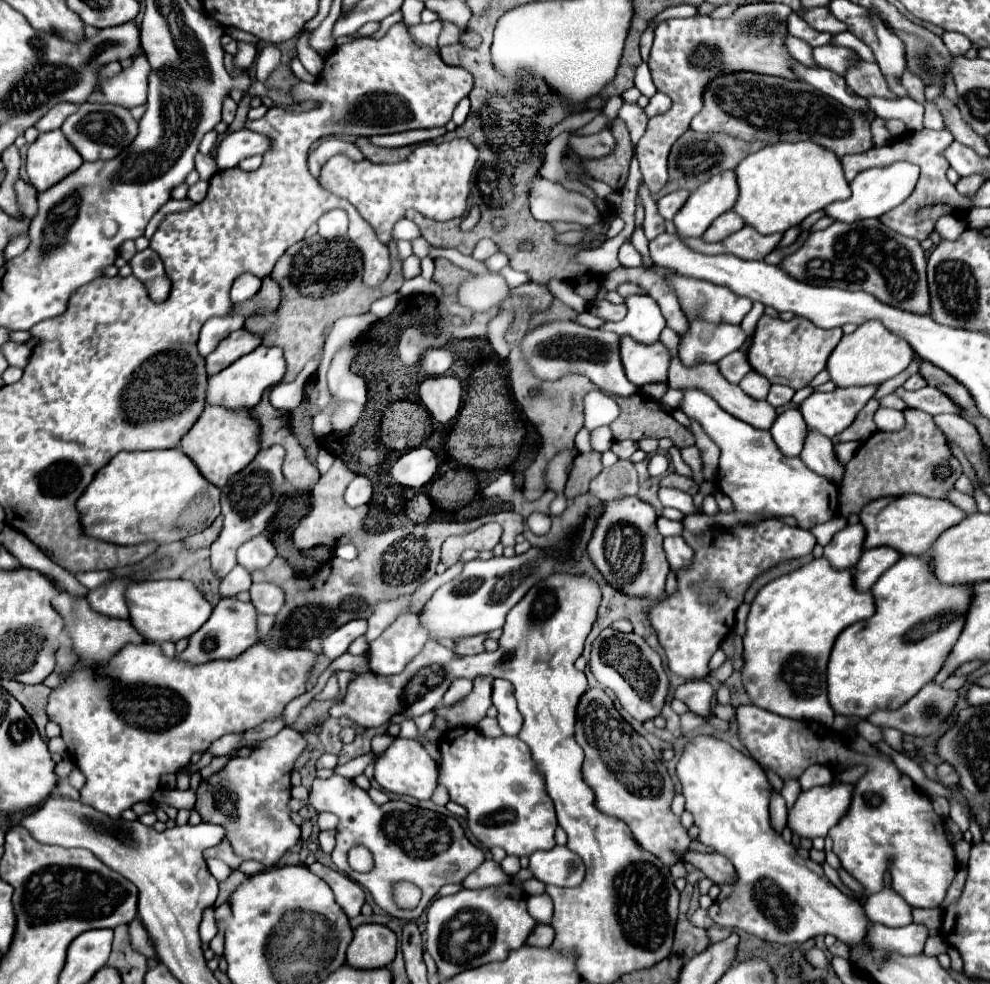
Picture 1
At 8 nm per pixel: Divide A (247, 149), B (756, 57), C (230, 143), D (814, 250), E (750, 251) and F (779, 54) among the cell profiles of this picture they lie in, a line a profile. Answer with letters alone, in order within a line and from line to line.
A C
B F
D
E

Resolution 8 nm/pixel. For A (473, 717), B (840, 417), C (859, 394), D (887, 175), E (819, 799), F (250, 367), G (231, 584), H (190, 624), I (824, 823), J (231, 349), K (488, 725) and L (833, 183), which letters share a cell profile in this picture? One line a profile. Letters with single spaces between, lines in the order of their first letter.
A
B C
D
E I
F
G
H
J
K
L

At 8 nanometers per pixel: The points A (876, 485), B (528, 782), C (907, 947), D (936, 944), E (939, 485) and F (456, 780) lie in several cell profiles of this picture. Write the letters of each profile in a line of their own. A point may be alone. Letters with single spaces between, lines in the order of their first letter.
A E
B F
C
D

